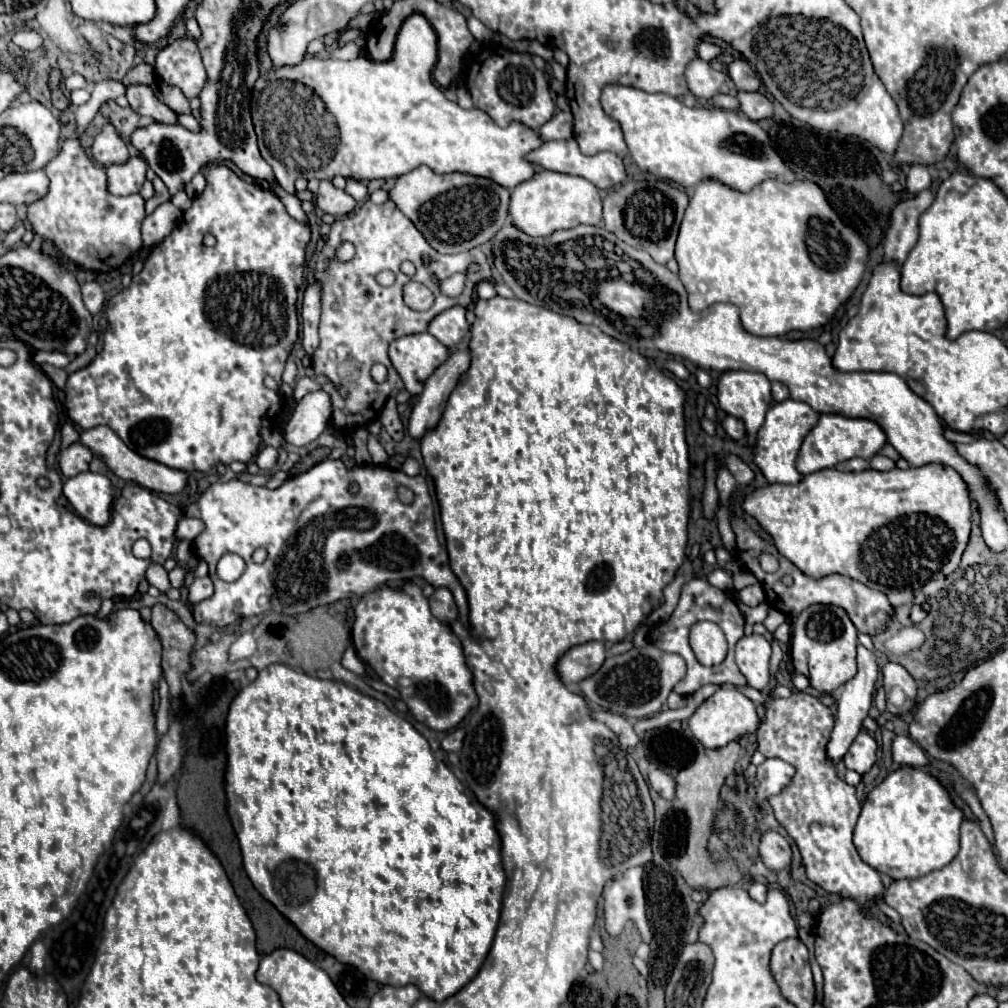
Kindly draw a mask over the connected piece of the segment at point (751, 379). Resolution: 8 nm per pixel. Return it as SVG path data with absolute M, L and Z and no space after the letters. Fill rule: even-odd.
M745 370L725 372L717 384L717 400L725 414L745 422L747 441L753 448L757 430L771 406L771 382L767 376Z

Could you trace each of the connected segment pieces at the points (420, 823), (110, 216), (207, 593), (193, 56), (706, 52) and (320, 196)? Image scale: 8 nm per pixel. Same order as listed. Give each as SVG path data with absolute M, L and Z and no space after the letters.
M269 664L259 670L259 676L233 698L225 722L225 736L227 814L241 846L245 872L259 894L291 920L315 946L339 962L355 966L379 984L415 984L437 1002L459 992L479 972L491 948L499 922L505 872L501 866L501 840L497 836L495 816L477 802L473 792L465 788L445 764L433 758L429 742L407 720L393 714L381 700L363 696L339 680L321 680L305 672L295 672L285 664Z
M65 140L61 152L45 166L51 180L49 194L27 206L31 228L53 240L67 260L93 272L109 272L127 262L141 248L145 200L139 194L113 196L107 192L105 170L93 164L79 140Z
M205 576L205 578L195 578L195 582L193 582L191 588L189 588L187 602L193 606L193 604L199 604L201 600L211 598L211 596L213 596L213 584L211 584L209 576Z
M183 36L161 48L155 58L155 76L169 86L177 86L187 100L199 96L207 74L197 42Z
M701 42L699 48L697 48L697 54L699 54L701 60L705 60L705 62L713 62L717 56L723 54L723 50L721 50L719 46L711 44L711 42Z
M321 182L315 202L323 212L333 214L333 216L345 216L345 214L353 212L357 206L353 196L349 196L345 190L335 188L331 182Z

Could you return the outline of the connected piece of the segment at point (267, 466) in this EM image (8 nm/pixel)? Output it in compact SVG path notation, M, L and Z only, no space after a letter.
M265 446L265 448L259 450L255 462L257 462L257 466L259 466L263 472L271 472L271 470L275 470L275 466L277 466L277 458L279 458L277 448Z

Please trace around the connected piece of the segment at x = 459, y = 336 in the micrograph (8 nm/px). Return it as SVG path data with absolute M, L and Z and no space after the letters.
M453 306L439 316L435 316L427 328L429 334L433 334L441 344L447 348L457 346L467 334L469 334L469 324L465 318L467 310L463 306Z

